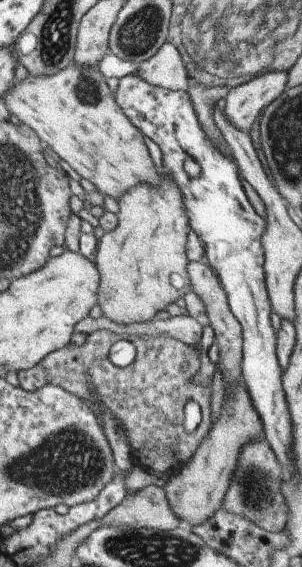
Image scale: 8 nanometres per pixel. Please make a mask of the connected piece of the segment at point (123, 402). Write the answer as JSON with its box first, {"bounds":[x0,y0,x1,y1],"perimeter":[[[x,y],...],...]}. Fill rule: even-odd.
{"bounds":[17,330,210,479],"perimeter":[[[95,330],[93,332],[89,331],[89,335],[87,335],[85,341],[83,342],[83,345],[73,346],[71,343],[69,343],[69,345],[63,346],[61,349],[48,353],[45,357],[43,357],[41,361],[38,361],[33,367],[30,367],[29,369],[26,370],[19,370],[17,372],[18,386],[21,387],[21,389],[30,392],[39,389],[40,387],[43,387],[45,384],[53,384],[61,387],[61,389],[64,389],[69,393],[72,393],[73,395],[76,395],[79,399],[88,399],[89,401],[93,401],[94,403],[94,400],[90,399],[90,391],[93,390],[95,392],[95,395],[99,398],[99,401],[111,412],[111,415],[114,415],[118,419],[119,425],[126,431],[127,443],[129,444],[129,449],[131,451],[131,459],[133,460],[133,463],[135,463],[136,467],[141,466],[142,468],[145,468],[146,470],[152,472],[157,471],[163,474],[167,479],[167,477],[169,477],[171,473],[175,472],[177,469],[179,469],[179,467],[185,465],[187,460],[190,460],[191,455],[193,455],[193,452],[196,450],[196,447],[199,445],[199,442],[208,432],[210,426],[210,418],[209,418],[210,387],[208,388],[201,387],[200,385],[196,385],[195,383],[191,382],[191,377],[195,375],[195,372],[199,367],[198,351],[199,351],[199,344],[195,348],[192,348],[191,346],[184,344],[182,341],[164,335],[150,336],[150,335],[133,335],[133,334],[115,334],[107,330]],[[120,339],[125,339],[125,341],[129,341],[129,343],[131,343],[131,345],[133,345],[133,347],[135,348],[135,356],[133,361],[124,368],[118,368],[116,366],[113,366],[113,364],[111,364],[111,362],[109,362],[109,359],[107,358],[107,353],[109,353],[109,347],[111,347],[113,343],[119,341]],[[187,401],[195,401],[195,403],[199,405],[199,409],[201,412],[201,420],[199,424],[196,426],[195,430],[191,432],[187,432],[183,428],[183,425],[181,424],[183,423],[183,407],[185,407],[185,403],[187,403]]]}

